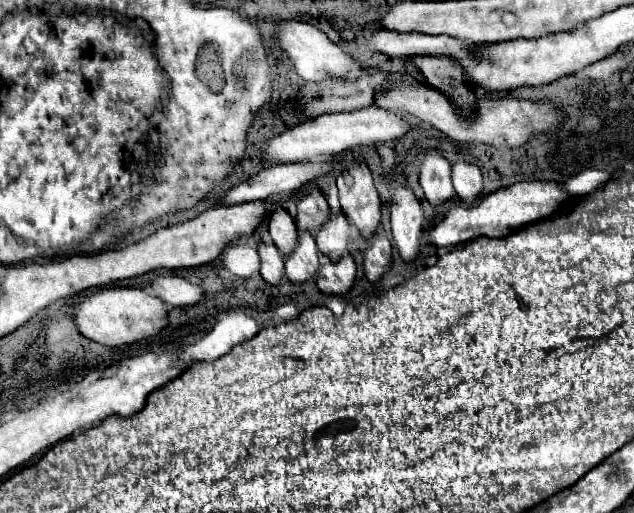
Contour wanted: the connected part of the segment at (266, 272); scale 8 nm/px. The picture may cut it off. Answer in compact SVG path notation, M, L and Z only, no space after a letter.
M258 244L260 254L260 274L268 284L278 284L284 276L284 260L274 244Z

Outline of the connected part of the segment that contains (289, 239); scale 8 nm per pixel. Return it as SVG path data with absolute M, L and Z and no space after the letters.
M276 210L268 218L268 228L274 244L288 254L294 248L294 240L298 238L298 228L294 218L286 210Z

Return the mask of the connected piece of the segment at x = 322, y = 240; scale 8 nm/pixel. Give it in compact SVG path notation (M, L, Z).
M330 212L328 220L318 228L316 232L316 244L322 254L326 254L330 260L338 260L348 246L348 234L350 224L344 212Z

